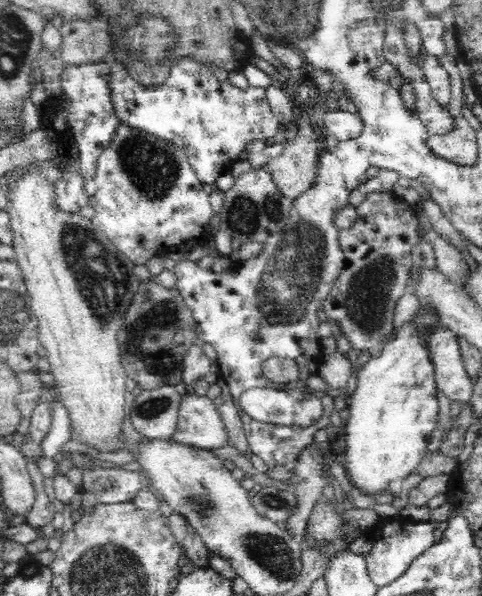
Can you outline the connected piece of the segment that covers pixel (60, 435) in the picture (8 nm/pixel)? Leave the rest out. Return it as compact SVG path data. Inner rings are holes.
M55 399L51 403L52 420L49 431L41 442L42 457L55 457L59 449L69 441L66 433L66 425L69 423L68 413L61 400Z

